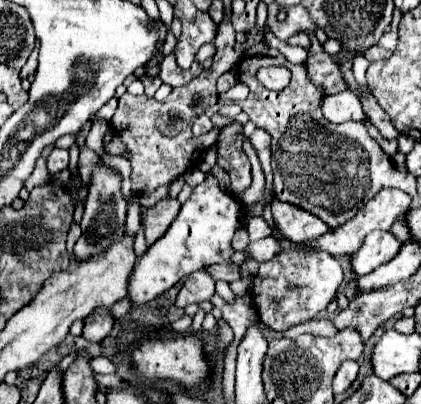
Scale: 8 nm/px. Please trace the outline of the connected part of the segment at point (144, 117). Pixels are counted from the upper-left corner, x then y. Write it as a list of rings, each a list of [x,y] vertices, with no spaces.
[[[226,16],[218,24],[216,32],[216,54],[214,54],[214,64],[210,70],[202,70],[200,76],[196,76],[192,82],[186,86],[174,88],[170,98],[166,102],[156,102],[154,98],[146,96],[132,96],[124,94],[118,100],[116,114],[112,116],[112,128],[118,130],[120,140],[128,146],[132,158],[132,190],[146,196],[158,186],[168,186],[178,174],[184,174],[190,166],[198,164],[200,154],[204,148],[208,150],[216,134],[206,134],[206,136],[194,136],[190,126],[198,114],[202,114],[206,108],[218,102],[218,92],[216,92],[216,80],[224,72],[232,70],[238,60],[242,60],[242,54],[234,52],[234,28],[230,24],[230,18]]]

